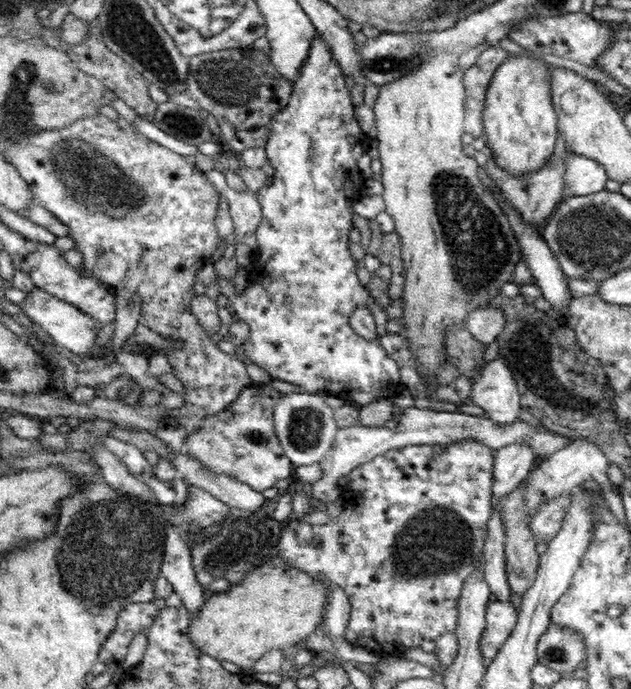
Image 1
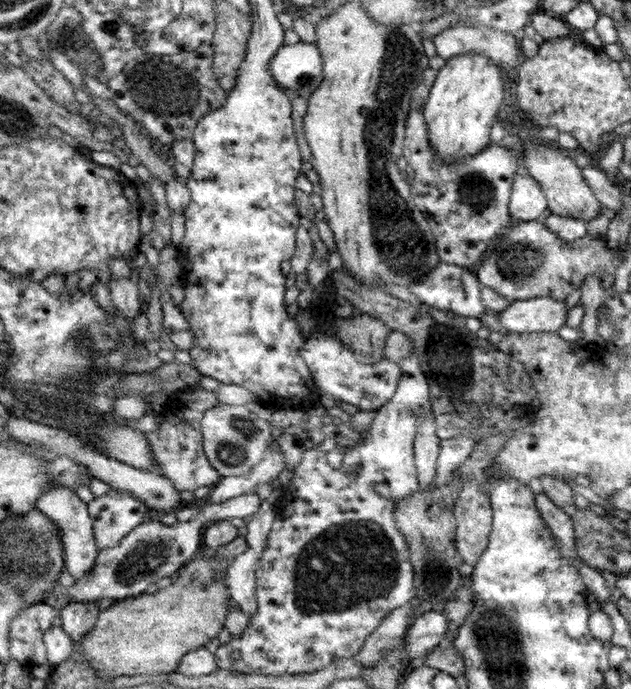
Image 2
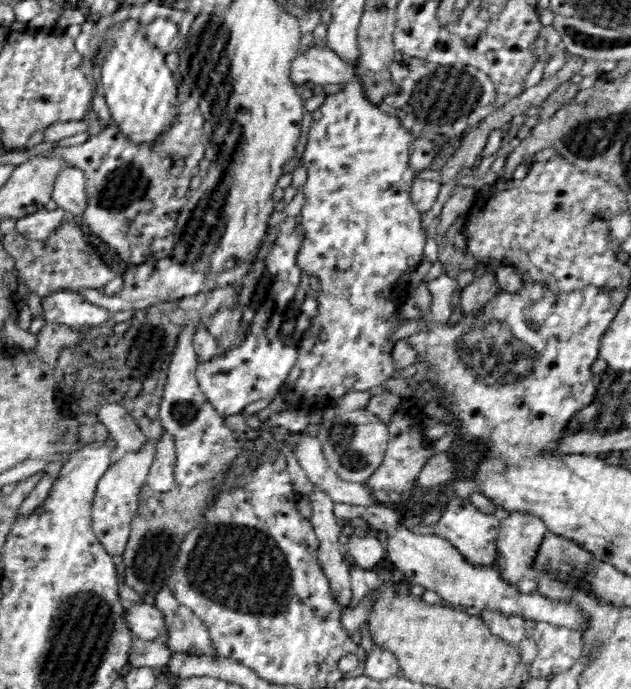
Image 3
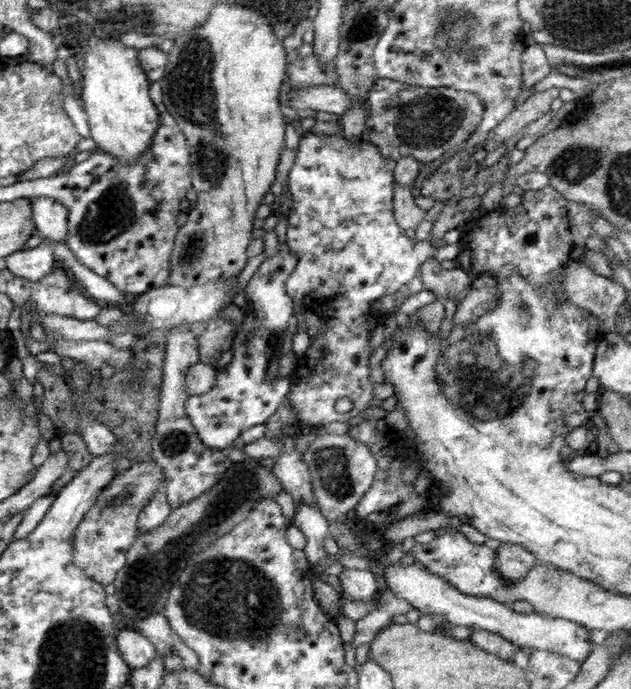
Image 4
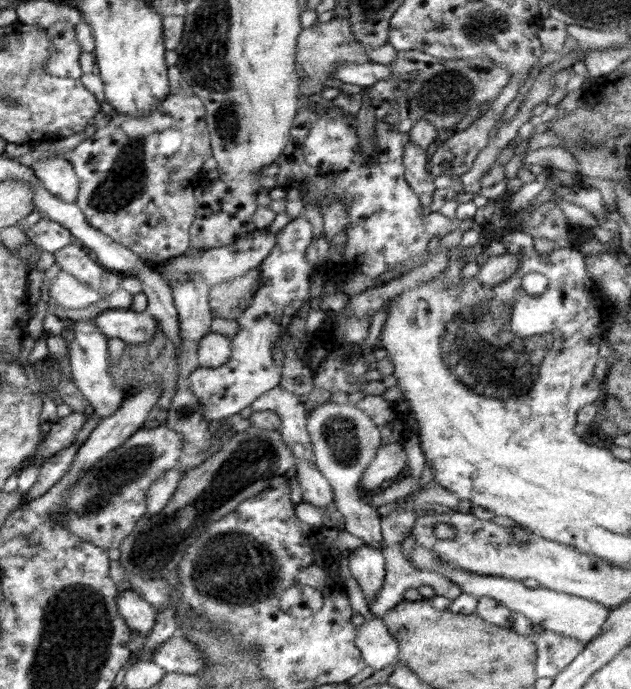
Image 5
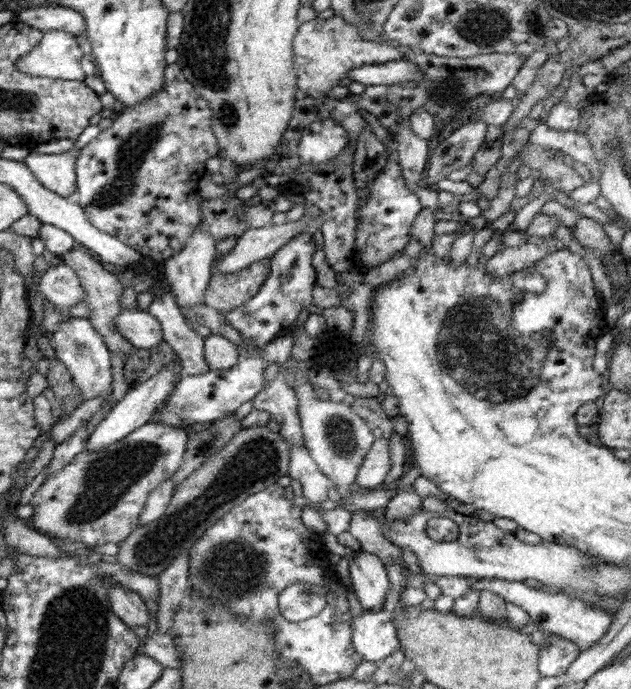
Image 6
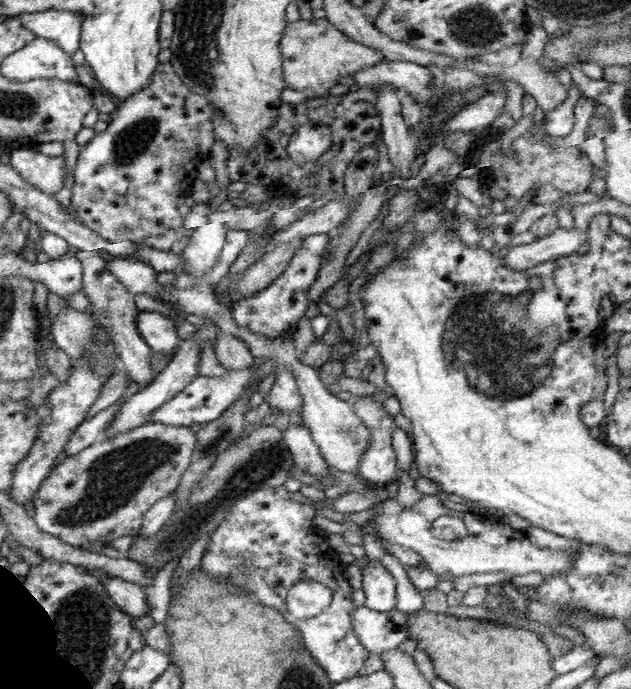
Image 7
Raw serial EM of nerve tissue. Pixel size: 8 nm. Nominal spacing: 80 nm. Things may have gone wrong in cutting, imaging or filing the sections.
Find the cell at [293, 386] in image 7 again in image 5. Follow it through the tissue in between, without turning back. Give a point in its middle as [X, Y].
[290, 409]

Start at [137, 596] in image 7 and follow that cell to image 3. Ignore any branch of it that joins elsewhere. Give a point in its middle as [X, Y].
[146, 622]

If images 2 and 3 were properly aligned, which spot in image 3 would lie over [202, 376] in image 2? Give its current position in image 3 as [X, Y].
[391, 384]

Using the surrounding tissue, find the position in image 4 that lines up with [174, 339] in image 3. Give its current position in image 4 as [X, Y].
[163, 370]

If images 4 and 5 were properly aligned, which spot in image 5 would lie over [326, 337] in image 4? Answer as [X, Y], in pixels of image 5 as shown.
[338, 309]

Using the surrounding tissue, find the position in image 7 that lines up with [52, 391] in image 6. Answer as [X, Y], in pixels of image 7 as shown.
[60, 389]

